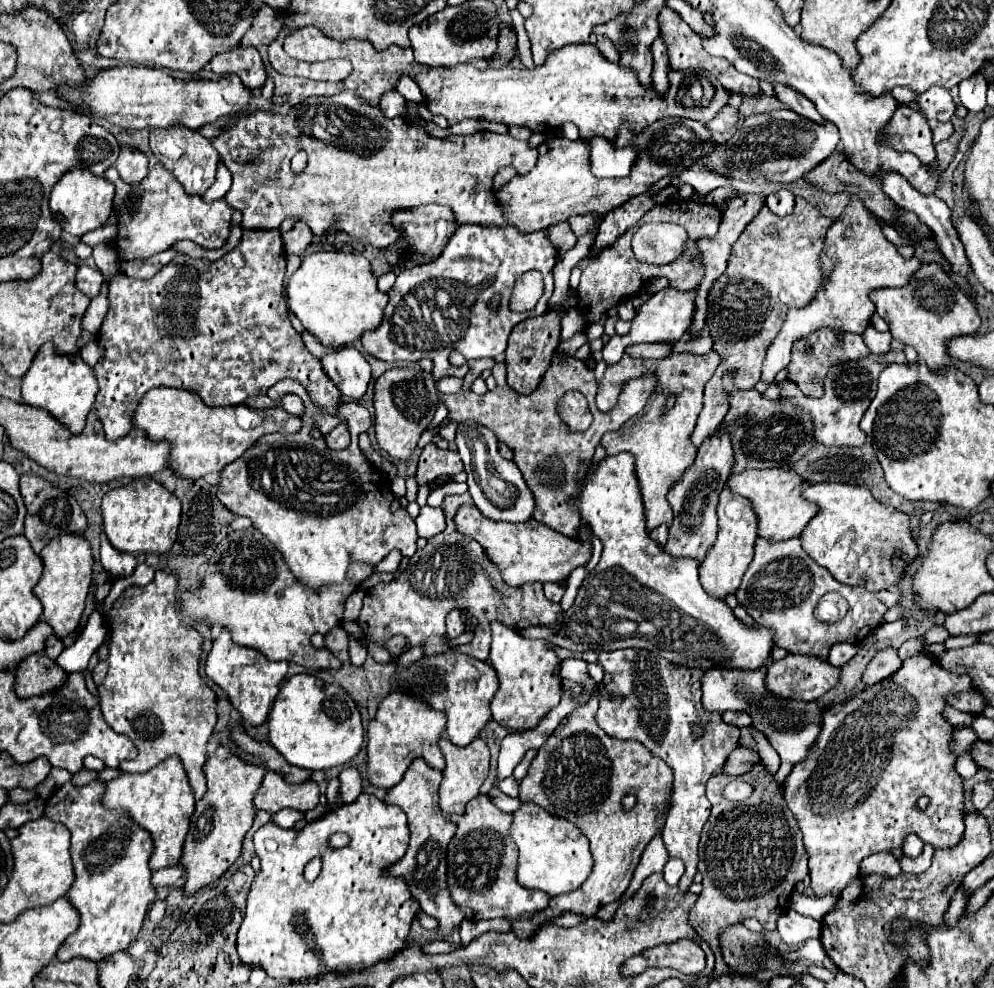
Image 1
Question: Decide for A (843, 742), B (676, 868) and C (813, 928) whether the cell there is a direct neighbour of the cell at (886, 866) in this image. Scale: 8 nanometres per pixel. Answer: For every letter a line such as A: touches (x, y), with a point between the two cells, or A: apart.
A: touches (869, 855)
B: apart
C: apart

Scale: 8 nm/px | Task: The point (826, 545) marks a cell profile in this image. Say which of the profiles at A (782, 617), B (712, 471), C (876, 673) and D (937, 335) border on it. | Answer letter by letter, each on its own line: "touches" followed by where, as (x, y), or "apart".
A: touches (829, 571)
B: apart
C: apart
D: apart

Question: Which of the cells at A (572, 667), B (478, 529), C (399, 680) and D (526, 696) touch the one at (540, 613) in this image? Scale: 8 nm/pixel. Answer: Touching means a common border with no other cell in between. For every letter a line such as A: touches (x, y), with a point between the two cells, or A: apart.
A: apart
B: touches (485, 554)
C: touches (438, 653)
D: touches (506, 624)

